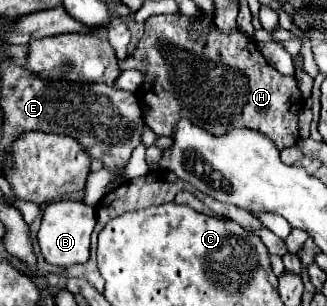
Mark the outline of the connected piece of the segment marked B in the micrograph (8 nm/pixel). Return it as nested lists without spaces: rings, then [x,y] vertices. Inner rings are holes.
[[[52,201],[44,209],[42,225],[38,231],[38,245],[40,253],[46,263],[54,267],[70,267],[76,263],[86,263],[90,257],[90,235],[96,225],[96,209],[88,207],[86,203],[80,201]]]

